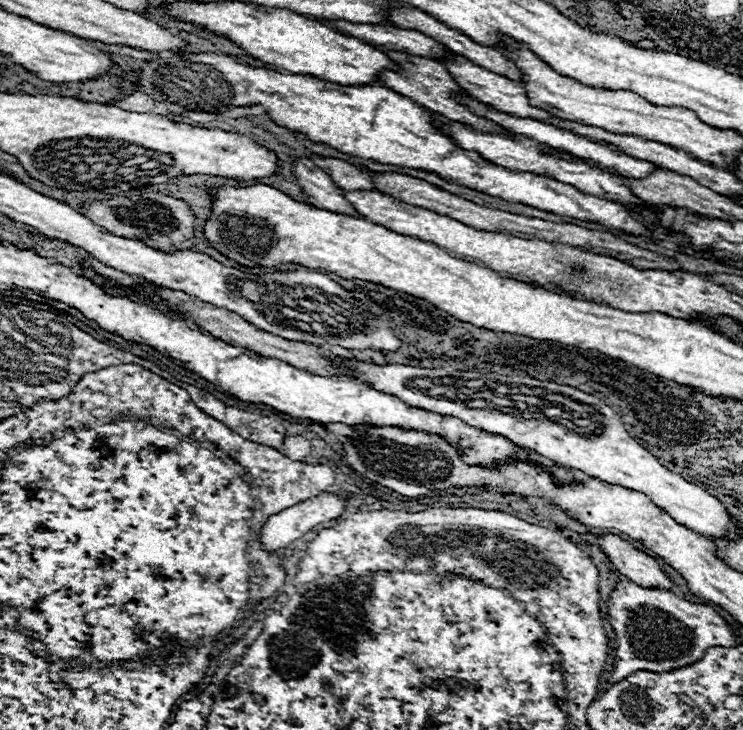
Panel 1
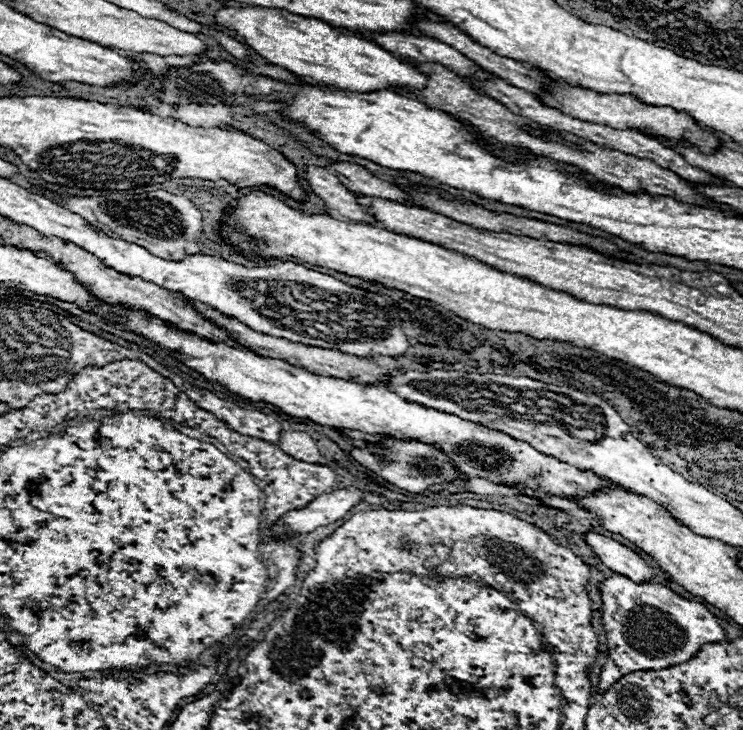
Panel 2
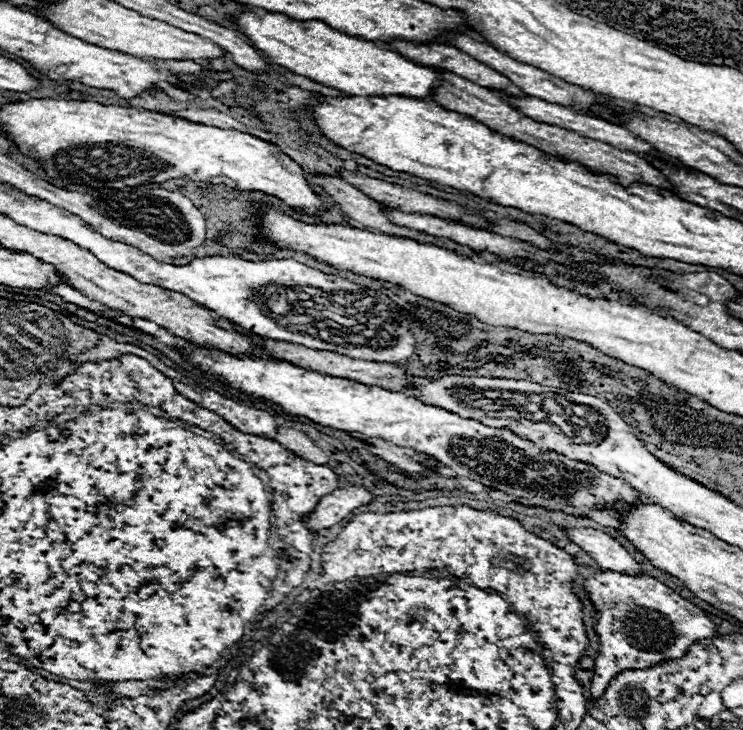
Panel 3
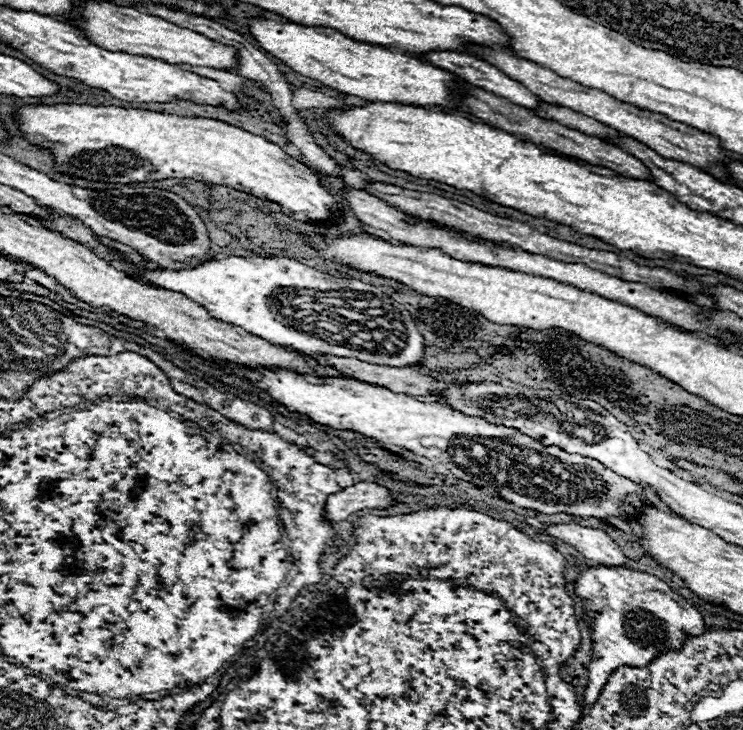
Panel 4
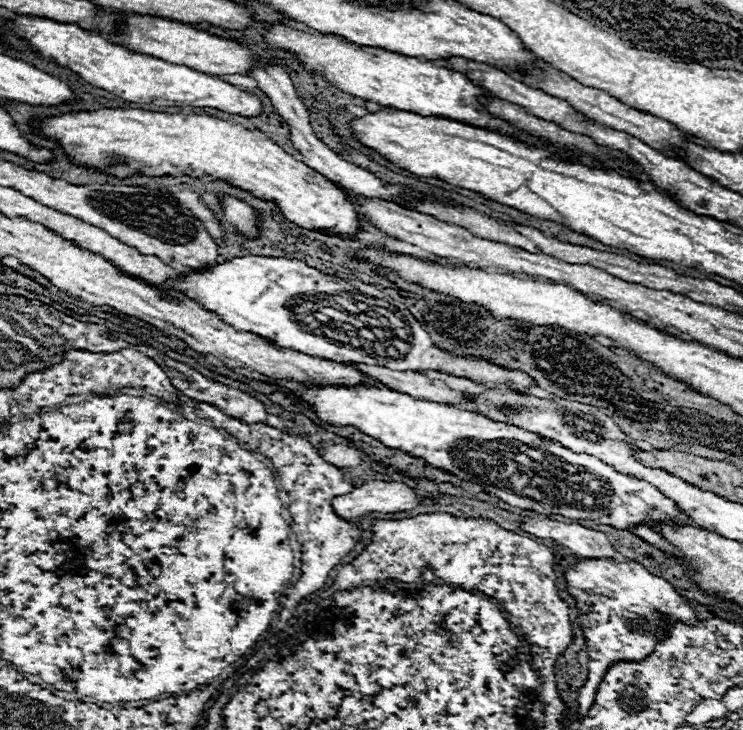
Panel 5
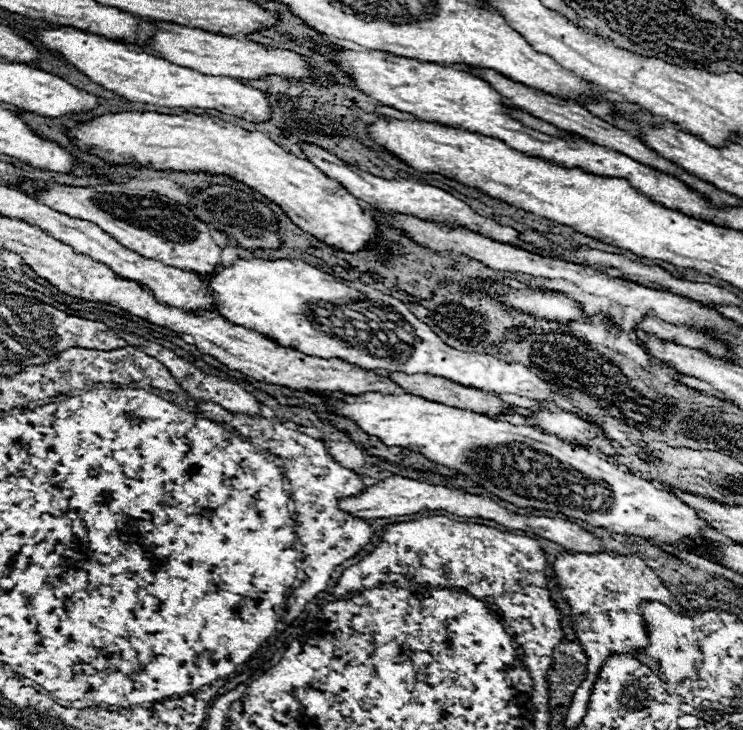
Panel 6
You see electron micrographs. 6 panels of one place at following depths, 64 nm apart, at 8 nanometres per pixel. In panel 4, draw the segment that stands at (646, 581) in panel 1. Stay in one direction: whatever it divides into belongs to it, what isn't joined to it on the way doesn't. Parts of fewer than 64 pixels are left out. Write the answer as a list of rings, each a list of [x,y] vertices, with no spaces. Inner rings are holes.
[[[552,524],[548,526],[548,532],[574,546],[586,558],[594,560],[594,564],[612,568],[626,568],[632,564],[632,560],[624,556],[618,544],[614,544],[614,540],[604,530],[584,528],[578,524]]]

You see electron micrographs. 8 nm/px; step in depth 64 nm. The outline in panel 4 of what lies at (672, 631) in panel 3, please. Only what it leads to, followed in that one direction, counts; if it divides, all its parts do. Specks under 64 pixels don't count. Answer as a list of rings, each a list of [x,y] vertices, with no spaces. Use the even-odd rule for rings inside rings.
[[[592,566],[578,576],[576,594],[596,604],[596,616],[592,618],[592,662],[588,668],[584,706],[592,706],[598,700],[602,686],[616,668],[644,668],[662,650],[682,648],[686,636],[706,632],[704,616],[686,598],[676,594],[660,578],[640,570]]]

